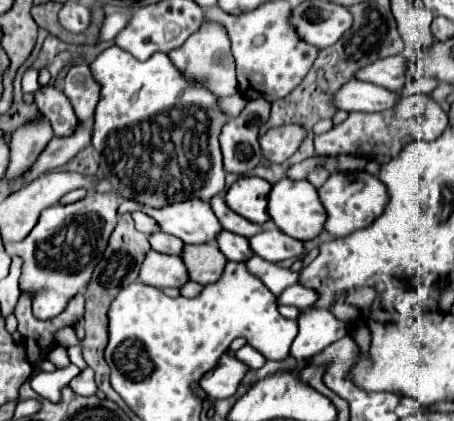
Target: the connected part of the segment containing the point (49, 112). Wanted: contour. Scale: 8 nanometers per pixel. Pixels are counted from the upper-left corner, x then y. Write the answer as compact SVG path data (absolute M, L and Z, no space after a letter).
M46 86L34 92L34 102L38 106L38 110L50 120L52 128L54 128L54 136L70 136L78 122L74 116L72 106L68 104L68 98L64 96L64 92L56 86Z

